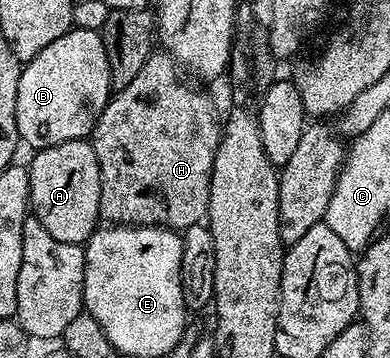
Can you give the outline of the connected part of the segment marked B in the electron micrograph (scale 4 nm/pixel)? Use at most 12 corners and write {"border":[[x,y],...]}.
{"border":[[75,27],[20,70],[35,151],[87,138],[108,106],[99,32]]}

